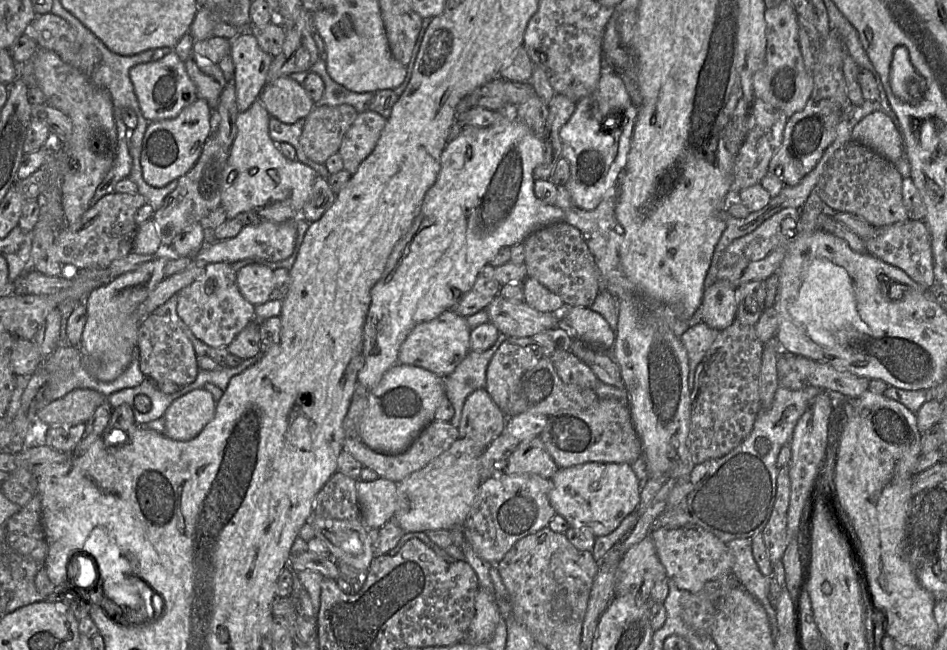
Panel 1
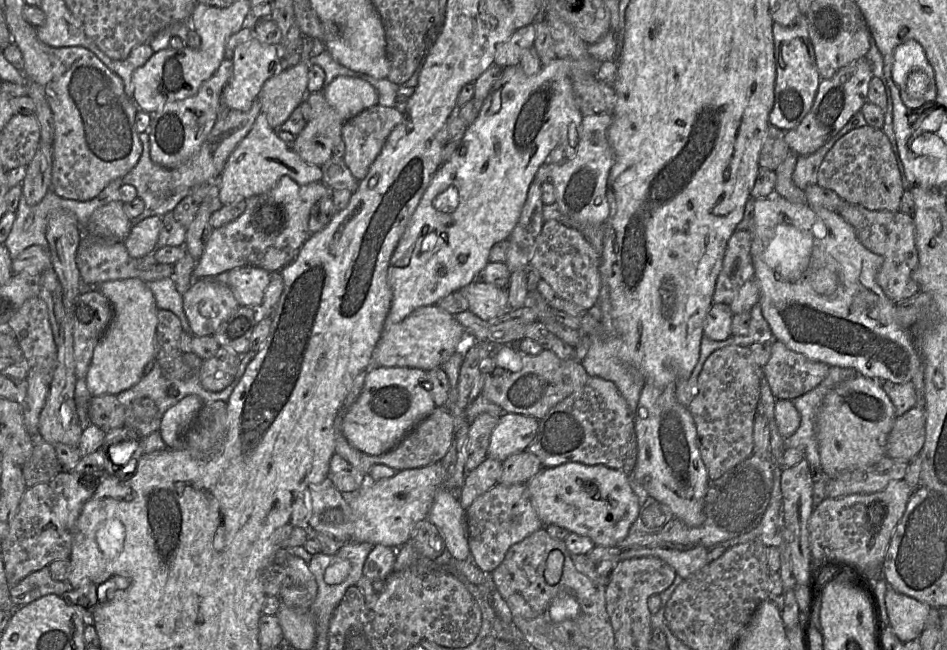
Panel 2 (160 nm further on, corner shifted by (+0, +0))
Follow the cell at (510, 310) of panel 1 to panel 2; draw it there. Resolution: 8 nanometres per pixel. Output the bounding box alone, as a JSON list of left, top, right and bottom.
[458,279,512,321]

